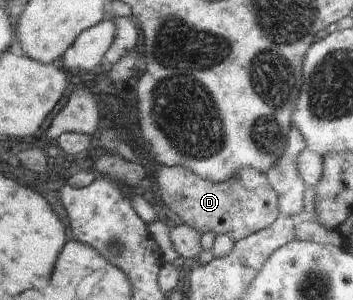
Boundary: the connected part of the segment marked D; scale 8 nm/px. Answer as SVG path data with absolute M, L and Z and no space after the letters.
M155 164L154 181L163 203L200 235L213 232L228 235L234 242L269 227L281 215L278 209L278 192L264 173L255 168L243 168L234 180L212 182L185 166Z

